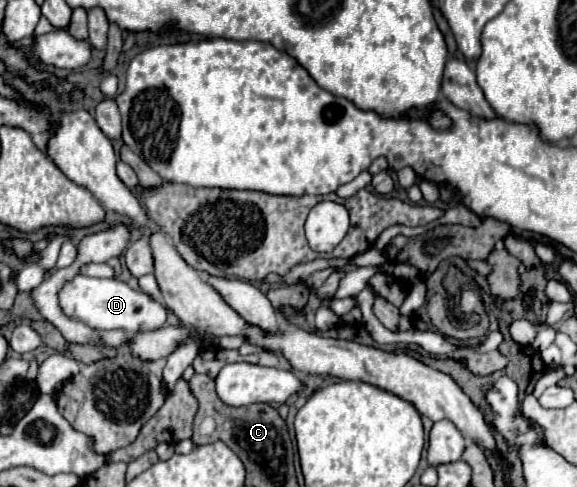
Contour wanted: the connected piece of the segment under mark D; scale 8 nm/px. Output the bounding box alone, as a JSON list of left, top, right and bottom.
[59,274,167,332]

